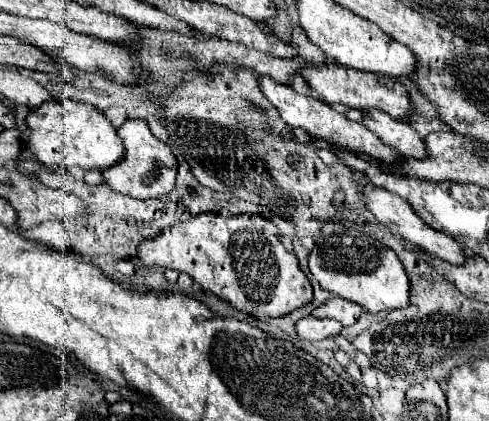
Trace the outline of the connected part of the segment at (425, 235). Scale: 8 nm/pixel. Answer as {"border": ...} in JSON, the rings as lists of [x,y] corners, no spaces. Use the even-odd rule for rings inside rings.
{"border":[[[374,186],[370,192],[362,190],[362,202],[364,202],[366,210],[370,210],[378,218],[380,224],[390,228],[390,232],[396,238],[406,238],[410,244],[422,248],[424,252],[428,252],[428,254],[432,254],[432,256],[436,256],[440,260],[446,260],[446,262],[452,262],[452,264],[462,264],[464,262],[466,252],[456,244],[456,240],[442,234],[442,232],[438,232],[438,230],[434,230],[426,222],[422,222],[422,218],[418,218],[418,214],[414,214],[414,210],[408,206],[408,202],[404,198],[398,198],[396,194],[392,194],[386,188]]]}

